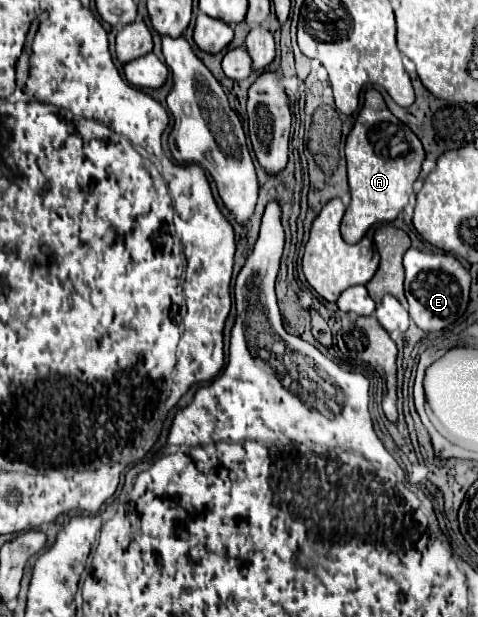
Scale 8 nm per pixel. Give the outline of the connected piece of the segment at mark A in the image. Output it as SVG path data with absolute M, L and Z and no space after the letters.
M371 87L365 91L363 109L359 111L353 129L345 139L345 157L351 203L341 221L341 235L347 243L357 243L371 225L395 221L409 203L425 151L417 135L387 109L383 95Z

